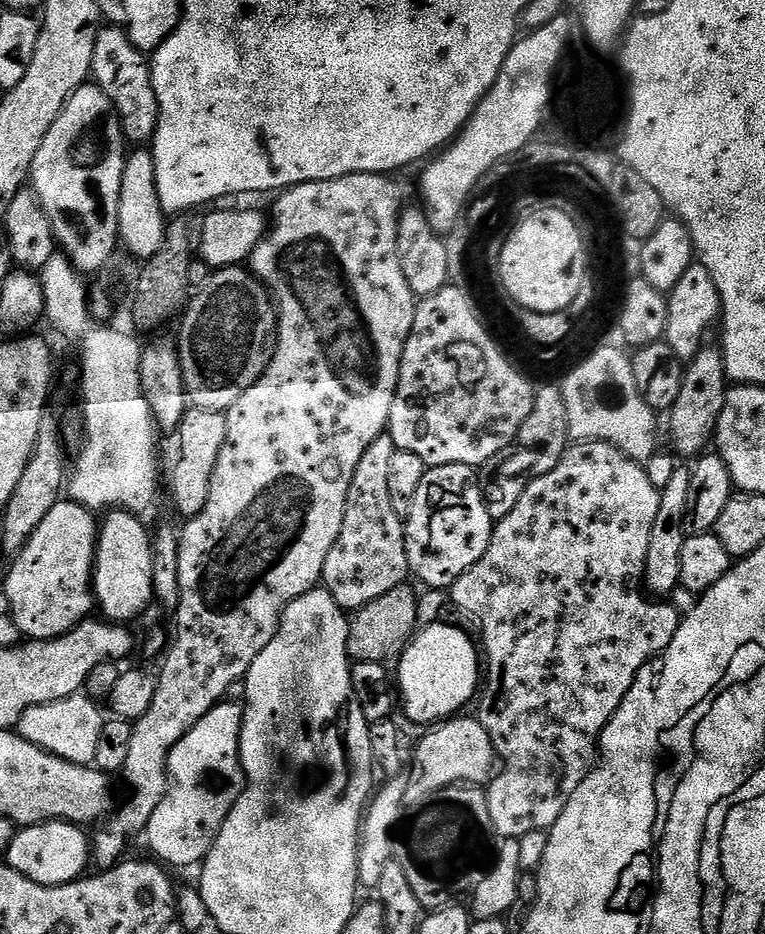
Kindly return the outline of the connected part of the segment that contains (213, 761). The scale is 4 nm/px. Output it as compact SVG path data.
M221 702L185 734L178 746L174 746L168 759L168 793L162 798L162 802L158 802L158 810L154 810L146 829L148 844L153 852L151 855L161 856L156 858L165 865L199 865L212 849L222 822L226 822L234 802L238 802L241 792L244 791L246 781L244 769L240 767L240 731L243 725L243 707L236 702Z

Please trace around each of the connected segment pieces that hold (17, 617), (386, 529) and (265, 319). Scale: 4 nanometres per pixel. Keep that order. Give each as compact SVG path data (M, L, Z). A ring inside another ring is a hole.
M71 498L61 499L59 504L54 506L54 510L50 510L50 514L46 514L46 518L42 518L42 523L38 525L38 530L34 530L34 534L30 534L30 542L26 542L26 546L11 561L12 569L8 572L8 577L4 580L4 596L8 599L7 610L10 617L17 624L17 633L28 640L53 640L62 634L66 634L71 628L76 628L82 621L89 619L94 612L94 565L96 562L96 545L98 543L98 520L95 520L93 513L89 509L84 508L81 504L75 504Z
M379 436L362 456L350 482L342 530L330 554L326 554L322 577L323 587L342 609L355 610L366 606L374 602L374 598L390 594L390 590L409 579L405 521L394 510L394 502L390 502L390 462L397 451L391 436Z
M244 266L215 269L207 284L191 297L179 324L178 351L184 391L195 407L211 412L227 413L234 402L238 402L238 398L242 398L242 394L246 394L246 390L250 390L250 386L254 386L258 378L262 378L276 353L278 313L273 293Z

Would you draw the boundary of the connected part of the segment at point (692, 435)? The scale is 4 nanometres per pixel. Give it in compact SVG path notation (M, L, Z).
M719 347L701 348L699 354L685 367L682 390L678 394L678 402L670 410L672 416L672 440L676 448L684 456L696 458L705 451L704 448L713 443L718 418L722 414L724 396L728 392L730 381L724 373L724 354Z

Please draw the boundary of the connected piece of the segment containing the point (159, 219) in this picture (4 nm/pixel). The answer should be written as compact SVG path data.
M132 150L127 153L122 170L122 190L118 198L118 222L120 223L120 244L128 247L129 254L137 256L138 261L148 261L162 251L166 213L160 204L151 151Z

